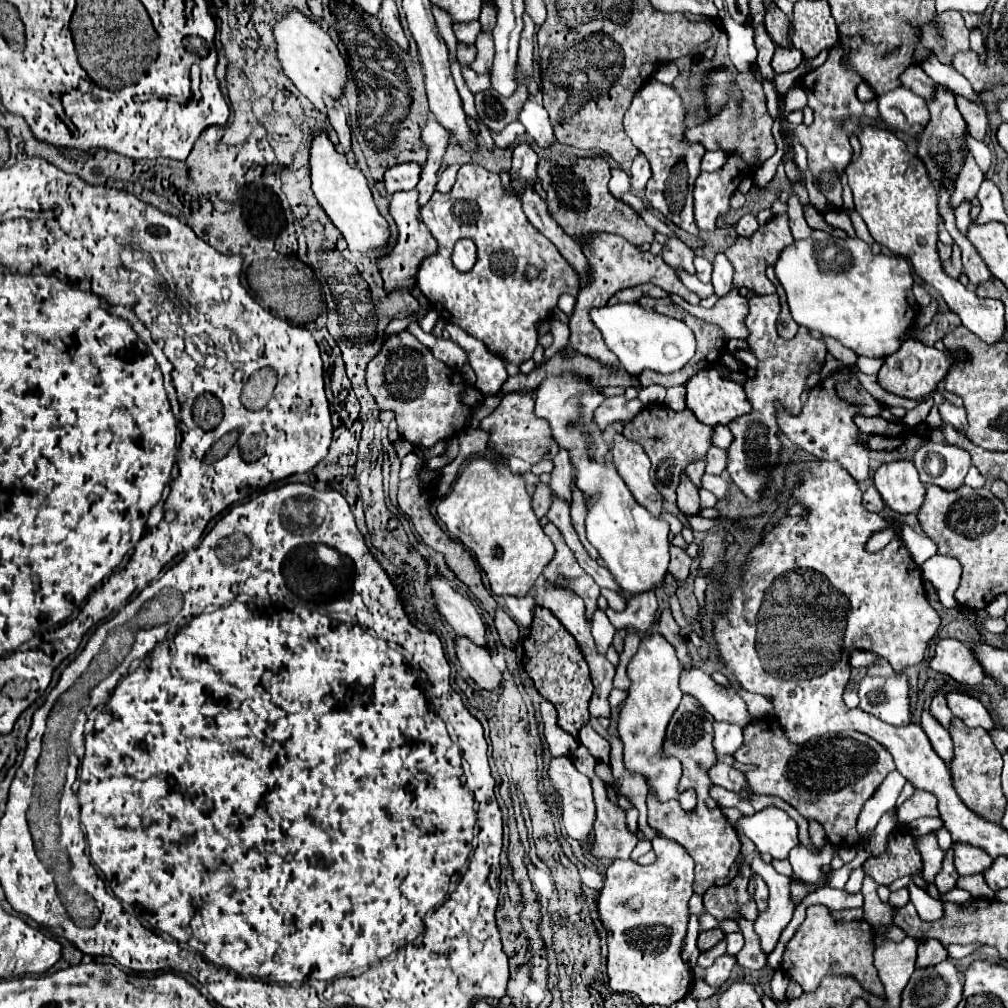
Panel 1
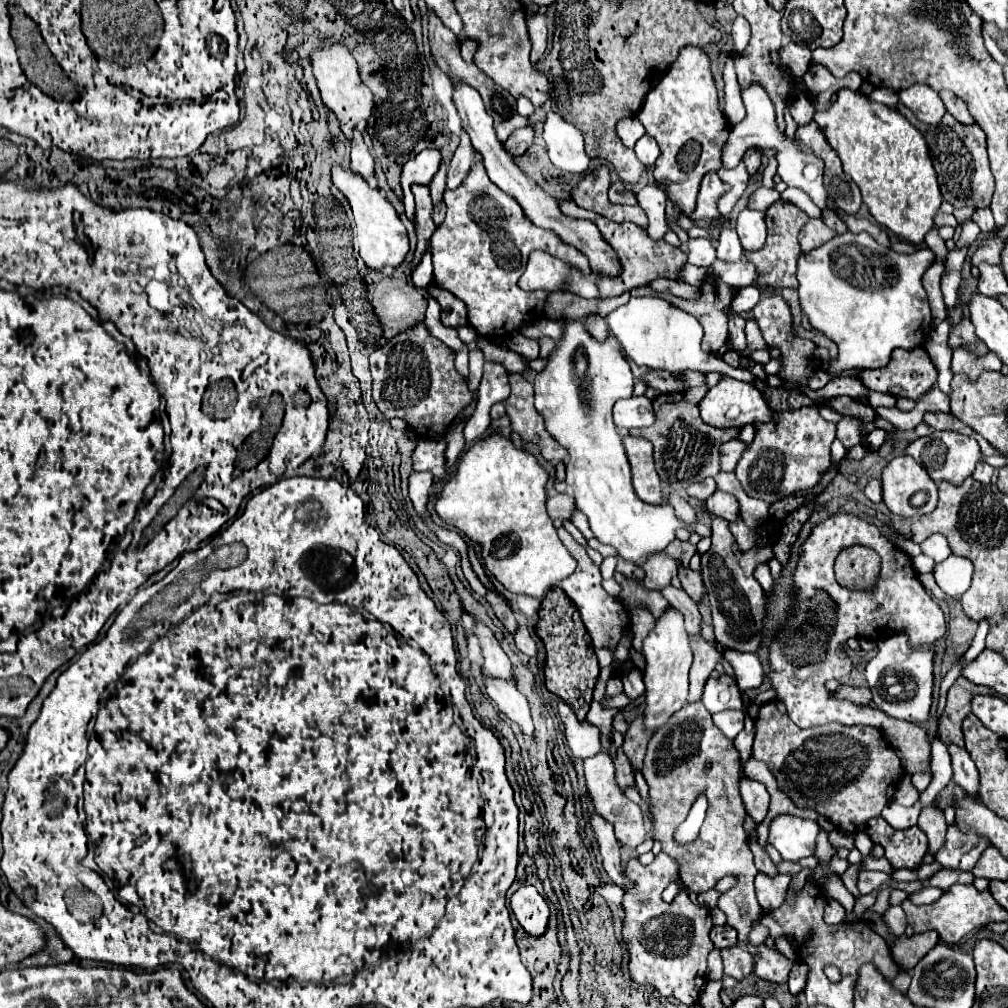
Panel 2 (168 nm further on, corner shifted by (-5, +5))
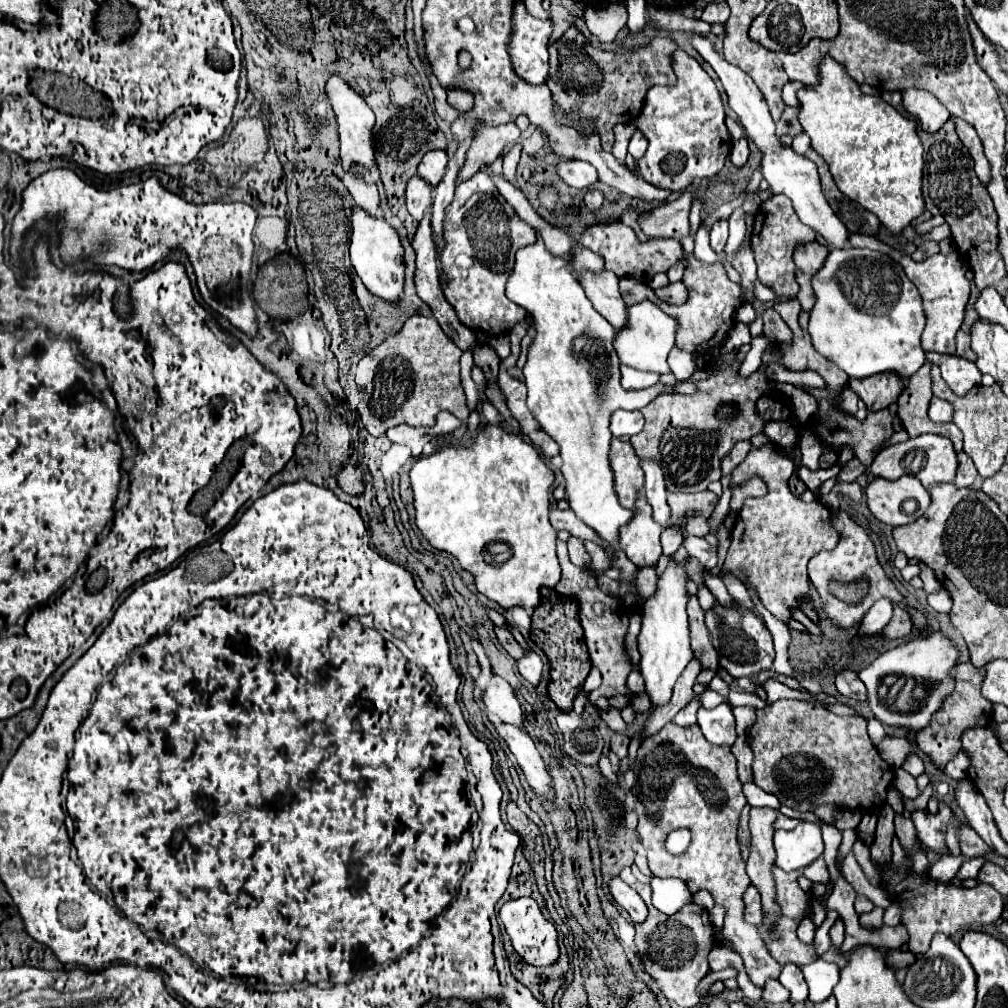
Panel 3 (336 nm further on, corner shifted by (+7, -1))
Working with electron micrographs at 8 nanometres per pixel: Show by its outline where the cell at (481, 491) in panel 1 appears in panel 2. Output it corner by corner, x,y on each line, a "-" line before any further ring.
489,434
463,454
455,476
445,484
435,504
445,524
455,526
481,546
485,568
513,594
543,598
551,584
573,574
577,566
547,516
547,478
549,474
537,464
535,456
517,450
501,434

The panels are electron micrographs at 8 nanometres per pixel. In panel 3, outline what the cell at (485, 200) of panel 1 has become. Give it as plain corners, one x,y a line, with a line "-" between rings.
477,172
471,180
459,182
455,188
455,198
447,206
447,216
445,216
445,248
441,250
441,282
449,282
445,286
445,298
447,302
455,308
459,320
473,328
481,330
489,336
499,336
511,332
511,328
521,322
527,314
525,308
519,308
505,296
505,282
511,274
511,268
515,264
515,252
523,244
533,244
535,242
535,230
533,226
525,224
517,212
511,208
511,204
497,192
497,186
485,172

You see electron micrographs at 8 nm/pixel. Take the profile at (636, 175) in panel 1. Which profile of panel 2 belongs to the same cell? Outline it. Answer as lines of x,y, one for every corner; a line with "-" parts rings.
641,136
635,144
635,152
637,152
637,158
649,168
649,166
655,166
655,160
659,158
659,146
657,142
651,138
651,136

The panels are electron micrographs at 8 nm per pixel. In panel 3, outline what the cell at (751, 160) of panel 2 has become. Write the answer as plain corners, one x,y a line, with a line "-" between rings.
743,137
733,144
733,150
731,150
731,162
739,168
739,166
743,166
743,164
747,162
747,156
749,156
747,138

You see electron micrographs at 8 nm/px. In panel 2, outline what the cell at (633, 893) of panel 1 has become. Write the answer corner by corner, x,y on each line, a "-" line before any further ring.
659,852
649,866
631,858
625,876
633,882
623,894
623,942
629,952
629,974
635,984
651,984
661,996
677,998
691,1006
697,1002
701,986
707,982
707,954
713,948
709,930
713,928
711,914
703,906
695,906
687,890
679,890
669,904
661,898
671,882
679,882
679,862
665,852

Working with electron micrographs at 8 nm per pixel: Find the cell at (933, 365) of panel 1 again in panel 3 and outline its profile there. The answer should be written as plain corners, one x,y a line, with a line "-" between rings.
871,376
871,380
849,380
849,386
861,396
869,412
877,412
897,402
899,392
903,392
903,380
895,380
895,376

